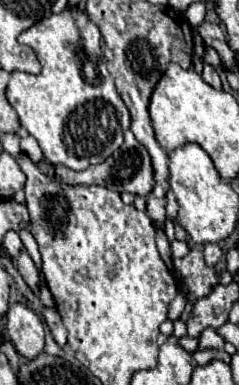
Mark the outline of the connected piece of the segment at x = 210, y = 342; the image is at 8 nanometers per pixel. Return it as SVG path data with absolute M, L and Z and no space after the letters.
M205 329L199 337L199 347L197 351L203 351L203 349L223 349L223 337L215 333L215 329Z

